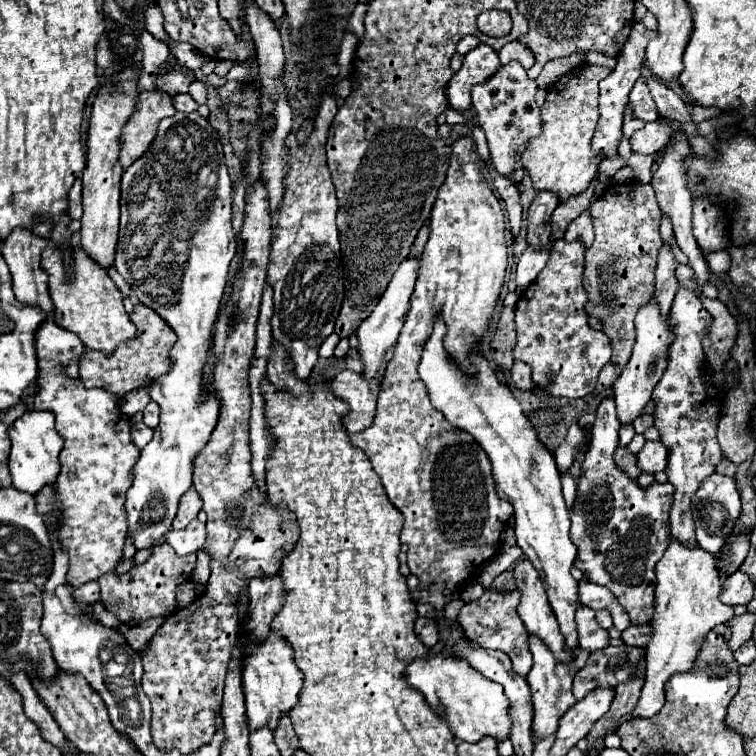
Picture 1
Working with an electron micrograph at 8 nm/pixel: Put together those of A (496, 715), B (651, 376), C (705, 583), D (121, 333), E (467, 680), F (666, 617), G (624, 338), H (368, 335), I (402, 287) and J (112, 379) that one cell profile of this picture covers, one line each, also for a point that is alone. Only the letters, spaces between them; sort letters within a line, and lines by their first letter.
A E
B
C F
D
G
H I
J

